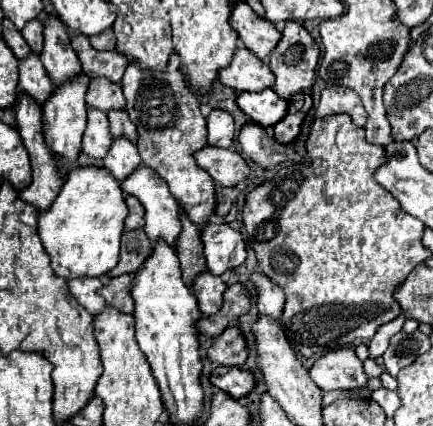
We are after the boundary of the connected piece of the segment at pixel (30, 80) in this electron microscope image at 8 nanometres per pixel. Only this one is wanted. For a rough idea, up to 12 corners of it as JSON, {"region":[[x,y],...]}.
{"region":[[40,56],[22,58],[20,90],[42,104],[54,90]]}

